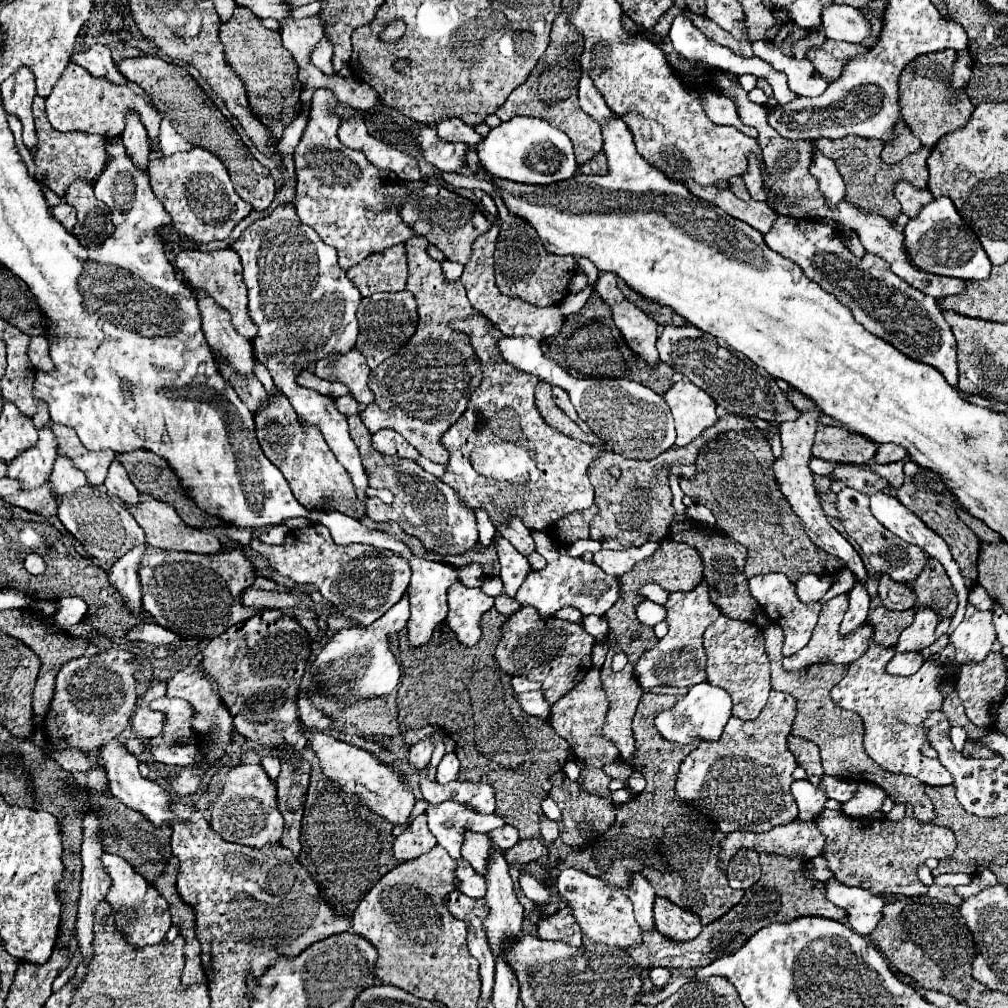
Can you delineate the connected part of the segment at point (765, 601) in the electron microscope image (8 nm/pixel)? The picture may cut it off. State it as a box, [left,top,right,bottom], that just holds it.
[749,572,821,656]

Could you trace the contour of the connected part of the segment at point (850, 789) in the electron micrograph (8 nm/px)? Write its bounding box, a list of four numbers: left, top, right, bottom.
[821,776,857,804]

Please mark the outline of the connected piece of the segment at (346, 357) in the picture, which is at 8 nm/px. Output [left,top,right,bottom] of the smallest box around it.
[315,348,373,404]

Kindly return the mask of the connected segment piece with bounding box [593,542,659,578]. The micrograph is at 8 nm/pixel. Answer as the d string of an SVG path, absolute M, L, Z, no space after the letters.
M647 542L639 548L629 548L623 552L615 552L615 550L599 550L593 556L593 562L603 568L603 572L619 578L625 572L629 572L637 562L647 560L647 556L651 556L655 550L659 548L657 542Z

